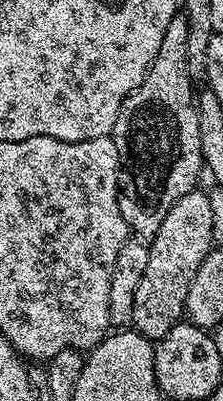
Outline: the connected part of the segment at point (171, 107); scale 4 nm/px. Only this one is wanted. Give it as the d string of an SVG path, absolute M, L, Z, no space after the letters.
M175 16L164 31L160 52L156 52L148 76L126 97L116 116L112 137L120 171L118 203L131 231L142 240L153 238L160 224L164 224L168 208L195 189L198 177L204 174L196 86L190 79L185 55L187 41L186 19Z

